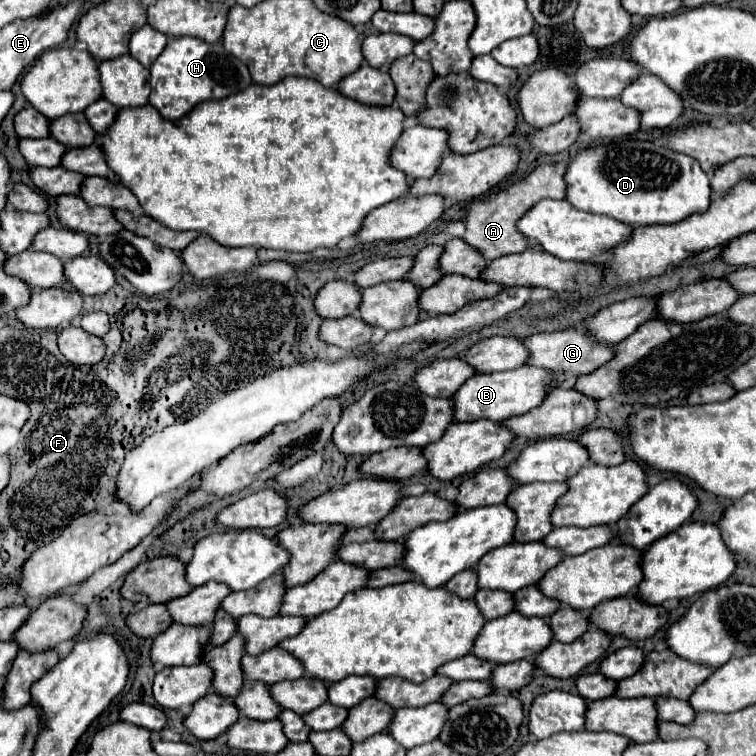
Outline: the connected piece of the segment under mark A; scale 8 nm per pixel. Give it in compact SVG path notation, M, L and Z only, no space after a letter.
M539 165L527 179L509 185L507 189L499 191L493 201L475 199L465 207L465 235L463 241L477 249L483 259L493 261L501 255L509 253L521 253L527 247L527 239L517 235L515 223L519 221L519 215L527 211L527 207L533 207L539 199L563 199L565 183L563 183L563 171L565 165Z

